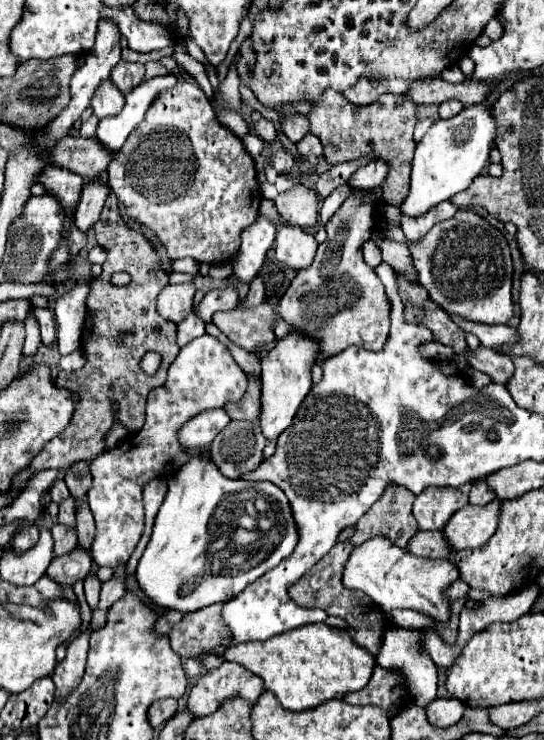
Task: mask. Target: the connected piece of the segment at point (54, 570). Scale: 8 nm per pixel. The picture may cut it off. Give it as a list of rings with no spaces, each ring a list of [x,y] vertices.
[[[75,549],[69,555],[55,557],[47,567],[47,577],[55,583],[63,583],[73,587],[77,581],[85,581],[87,573],[91,573],[93,559],[89,553]]]

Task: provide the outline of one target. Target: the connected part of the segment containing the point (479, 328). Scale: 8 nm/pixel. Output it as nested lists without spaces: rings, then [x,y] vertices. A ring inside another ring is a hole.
[[[455,319],[453,321],[463,327],[463,331],[467,333],[473,333],[479,337],[481,345],[485,347],[491,347],[491,349],[501,349],[503,345],[515,345],[519,343],[519,331],[517,327],[509,327],[509,325],[493,325],[493,327],[487,327],[487,325],[481,325],[481,323],[467,323],[467,321],[461,321],[461,319]]]

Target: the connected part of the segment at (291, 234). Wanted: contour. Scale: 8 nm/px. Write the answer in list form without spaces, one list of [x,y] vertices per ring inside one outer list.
[[[285,225],[277,231],[277,237],[275,237],[277,261],[285,263],[295,271],[301,271],[313,263],[317,245],[319,243],[315,241],[313,233],[299,227]]]

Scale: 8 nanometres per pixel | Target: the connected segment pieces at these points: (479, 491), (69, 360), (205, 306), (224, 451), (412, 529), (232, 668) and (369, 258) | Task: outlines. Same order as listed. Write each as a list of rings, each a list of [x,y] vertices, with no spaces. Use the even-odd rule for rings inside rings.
[[[483,481],[471,483],[471,487],[469,487],[469,503],[471,505],[487,505],[493,499],[495,499],[495,493]]]
[[[73,351],[67,357],[61,357],[61,369],[63,371],[75,371],[79,367],[83,367],[83,363],[87,363],[87,359],[83,359],[83,351]]]
[[[225,287],[223,291],[211,291],[203,297],[201,305],[197,307],[197,315],[209,323],[211,321],[211,315],[215,311],[231,311],[237,303],[237,291],[231,289],[231,287]]]
[[[231,421],[213,439],[209,451],[225,477],[241,479],[243,473],[259,467],[265,443],[267,441],[257,423]]]
[[[391,487],[385,491],[383,499],[379,499],[359,521],[357,531],[351,537],[351,543],[359,545],[375,535],[389,537],[395,545],[405,547],[409,539],[417,533],[417,523],[411,513],[415,495],[407,489]]]
[[[223,661],[221,667],[207,671],[189,691],[187,711],[193,717],[205,717],[217,711],[227,699],[241,697],[251,703],[263,693],[263,679],[245,667]]]
[[[367,241],[363,245],[363,257],[365,257],[365,263],[369,267],[377,267],[381,263],[381,251],[379,251],[379,247],[373,241]]]

